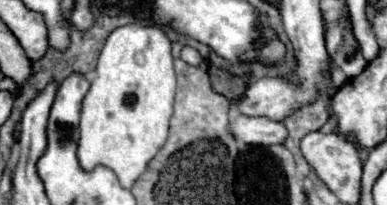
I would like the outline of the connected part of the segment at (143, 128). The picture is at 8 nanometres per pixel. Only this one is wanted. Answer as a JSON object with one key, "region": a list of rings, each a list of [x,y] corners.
{"region":[[[138,23],[118,27],[106,39],[96,65],[96,77],[92,79],[90,91],[84,97],[82,117],[80,117],[80,143],[78,143],[78,163],[84,171],[92,171],[98,165],[112,169],[120,175],[120,185],[130,189],[134,181],[148,167],[150,159],[162,149],[168,137],[168,123],[172,115],[172,103],[176,93],[176,73],[172,65],[170,41],[158,27],[142,27]]]}

